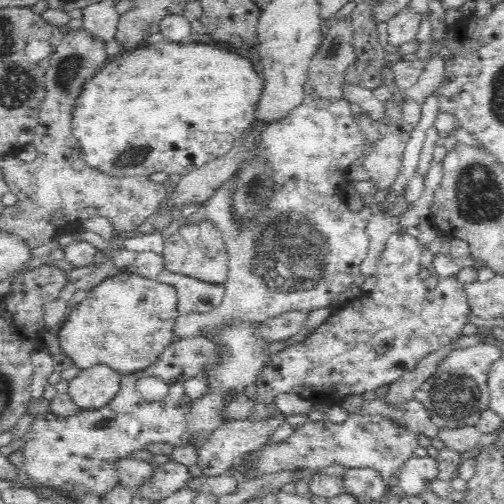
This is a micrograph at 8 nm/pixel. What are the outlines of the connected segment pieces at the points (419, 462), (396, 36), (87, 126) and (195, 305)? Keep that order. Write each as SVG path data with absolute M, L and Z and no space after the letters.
M429 455L412 457L399 472L397 489L407 496L420 496L431 489L432 482L440 479L438 461Z
M409 5L395 12L386 20L388 24L389 43L400 47L402 44L416 39L421 20L422 14Z
M163 40L156 44L144 44L137 49L120 52L106 68L102 68L98 74L94 74L84 84L82 92L74 100L74 108L72 108L72 114L70 114L69 134L72 135L72 138L76 138L79 151L82 153L80 160L88 168L96 170L108 178L150 177L157 172L167 173L172 178L184 176L204 167L208 162L214 161L214 158L218 158L218 156L227 152L232 146L233 140L255 119L264 84L256 61L224 52L224 50L220 50L212 44L191 43L189 41L175 43L169 40Z
M166 268L162 269L156 278L176 287L179 315L213 311L220 306L225 295L225 283L204 282Z

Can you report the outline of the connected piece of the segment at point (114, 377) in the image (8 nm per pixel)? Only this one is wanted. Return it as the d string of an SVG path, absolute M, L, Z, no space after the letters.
M95 364L69 381L68 393L81 409L102 408L114 400L124 375L110 365Z

